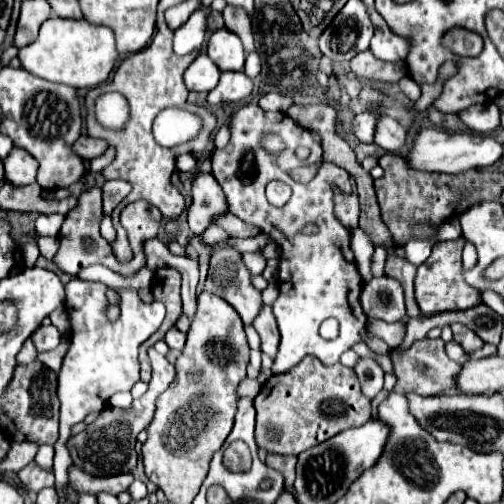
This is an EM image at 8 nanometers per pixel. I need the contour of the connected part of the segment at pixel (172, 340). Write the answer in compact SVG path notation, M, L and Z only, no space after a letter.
M171 328L171 330L165 334L165 342L167 342L169 348L173 348L173 350L181 350L183 344L185 344L185 334L179 332L177 328Z

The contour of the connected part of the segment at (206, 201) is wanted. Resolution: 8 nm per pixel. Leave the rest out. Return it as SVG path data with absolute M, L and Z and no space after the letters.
M199 174L193 180L193 204L189 206L189 228L199 234L209 224L213 224L213 214L225 212L227 200L211 174Z

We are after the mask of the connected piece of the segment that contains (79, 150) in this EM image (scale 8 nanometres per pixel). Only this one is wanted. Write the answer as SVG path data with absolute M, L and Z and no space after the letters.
M81 136L75 144L73 144L73 152L79 154L85 160L93 160L97 156L101 156L107 150L107 142L103 140L93 140L89 136Z

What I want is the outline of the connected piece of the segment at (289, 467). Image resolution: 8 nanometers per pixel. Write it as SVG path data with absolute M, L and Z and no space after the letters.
M269 454L267 456L267 466L279 470L285 476L285 484L293 484L295 464L297 464L295 456L279 456L279 454Z

